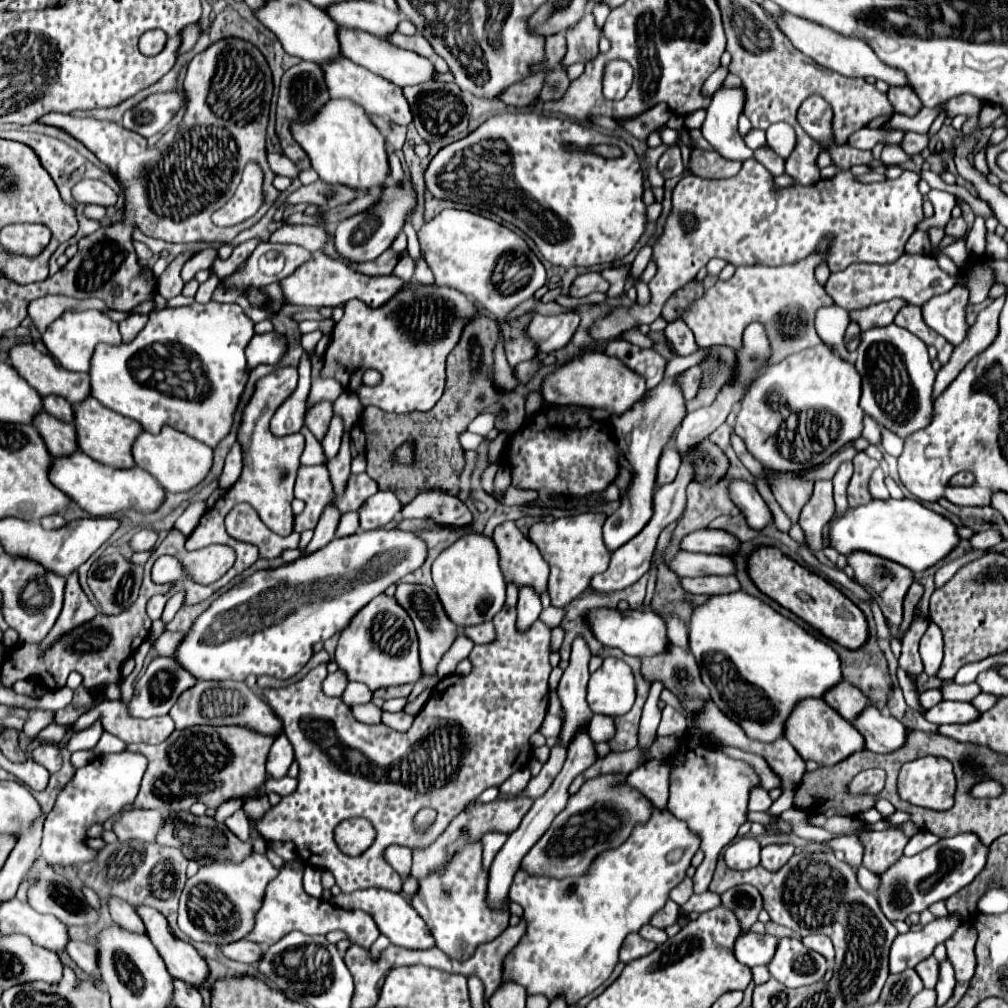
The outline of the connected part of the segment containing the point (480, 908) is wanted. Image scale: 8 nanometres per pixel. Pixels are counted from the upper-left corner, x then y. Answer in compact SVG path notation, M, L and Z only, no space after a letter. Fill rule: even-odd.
M482 842L462 846L442 870L432 870L432 874L418 880L418 892L412 896L410 904L430 928L436 946L452 960L468 960L480 944L496 940L508 926L508 902L500 910L490 908L486 890L488 872L482 868Z

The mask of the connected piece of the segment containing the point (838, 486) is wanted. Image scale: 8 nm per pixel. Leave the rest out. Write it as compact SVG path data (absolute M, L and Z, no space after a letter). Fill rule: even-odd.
M844 462L836 470L836 474L832 478L832 482L834 482L834 502L836 502L836 512L838 514L842 514L848 508L848 502L846 502L846 486L850 482L850 476L852 476L852 464L850 462Z

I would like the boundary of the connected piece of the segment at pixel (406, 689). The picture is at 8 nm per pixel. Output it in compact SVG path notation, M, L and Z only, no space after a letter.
M402 684L402 686L392 686L392 688L384 688L374 692L376 698L388 700L388 698L406 698L412 692L412 684Z

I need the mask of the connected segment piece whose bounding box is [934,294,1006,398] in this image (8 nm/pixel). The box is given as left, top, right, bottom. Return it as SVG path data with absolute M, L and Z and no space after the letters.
M1002 294L1000 298L992 300L992 304L988 304L984 310L980 310L976 316L976 322L968 328L968 338L964 338L964 342L960 346L954 346L950 360L940 368L940 372L936 376L934 398L940 396L942 390L946 390L950 386L950 382L954 382L954 378L968 364L968 360L972 360L976 354L980 354L982 350L986 350L992 344L992 340L998 334L998 316L1000 316L1004 298L1006 296Z

